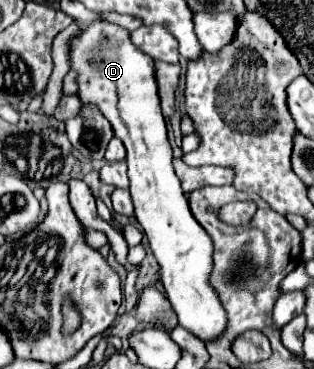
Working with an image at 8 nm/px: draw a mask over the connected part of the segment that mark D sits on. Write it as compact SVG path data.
M104 19L82 25L80 37L68 45L78 85L76 95L80 97L82 107L96 105L100 113L108 117L114 135L128 151L126 163L136 219L142 225L150 249L160 265L162 285L178 315L178 323L198 339L210 341L226 329L226 313L210 285L214 247L204 227L192 217L180 179L172 169L172 147L168 143L166 123L160 111L154 59L132 45L130 33L124 27Z

